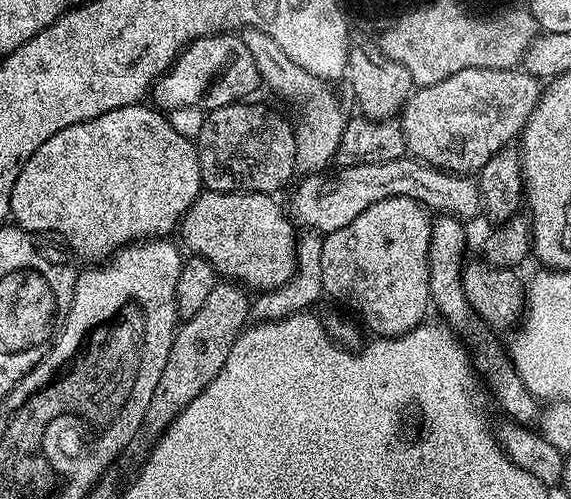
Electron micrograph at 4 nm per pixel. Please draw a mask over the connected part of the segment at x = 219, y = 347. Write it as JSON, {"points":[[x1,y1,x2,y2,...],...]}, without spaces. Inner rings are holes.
{"points":[[220,281,211,289,202,307,177,326,176,336,170,345,170,357,166,357,166,369,162,369,162,377,158,377,154,397,150,397,146,417,140,426,141,440,155,440,169,423,176,420,176,415,182,413,182,409,186,409,186,405,190,405,190,401,194,401,194,397,198,397,198,393,202,393,202,389,214,381,214,377,218,377,249,317,249,292,235,282]]}

